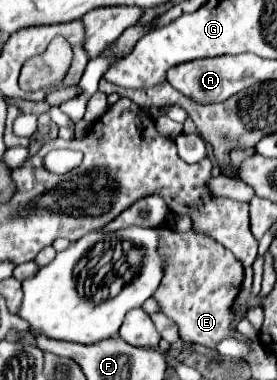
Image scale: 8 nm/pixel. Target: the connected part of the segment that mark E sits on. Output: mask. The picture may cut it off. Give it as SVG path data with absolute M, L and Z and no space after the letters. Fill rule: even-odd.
M160 224L158 234L158 252L164 260L164 278L154 292L154 300L158 302L160 312L178 326L182 342L216 348L222 338L236 336L236 332L230 330L230 306L240 292L244 276L242 264L220 242L206 234L202 236L196 230L176 232L168 224Z

